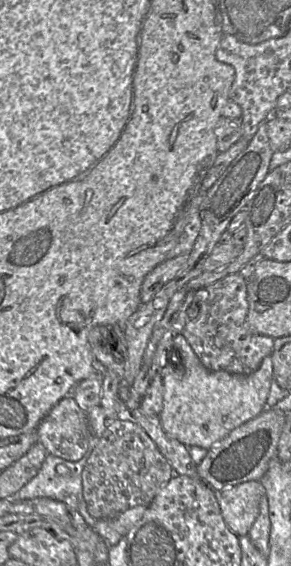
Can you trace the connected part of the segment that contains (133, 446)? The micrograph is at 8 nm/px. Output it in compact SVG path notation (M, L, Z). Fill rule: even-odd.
M129 418L108 422L82 471L83 498L95 519L111 519L140 505L149 505L175 472L144 429Z

